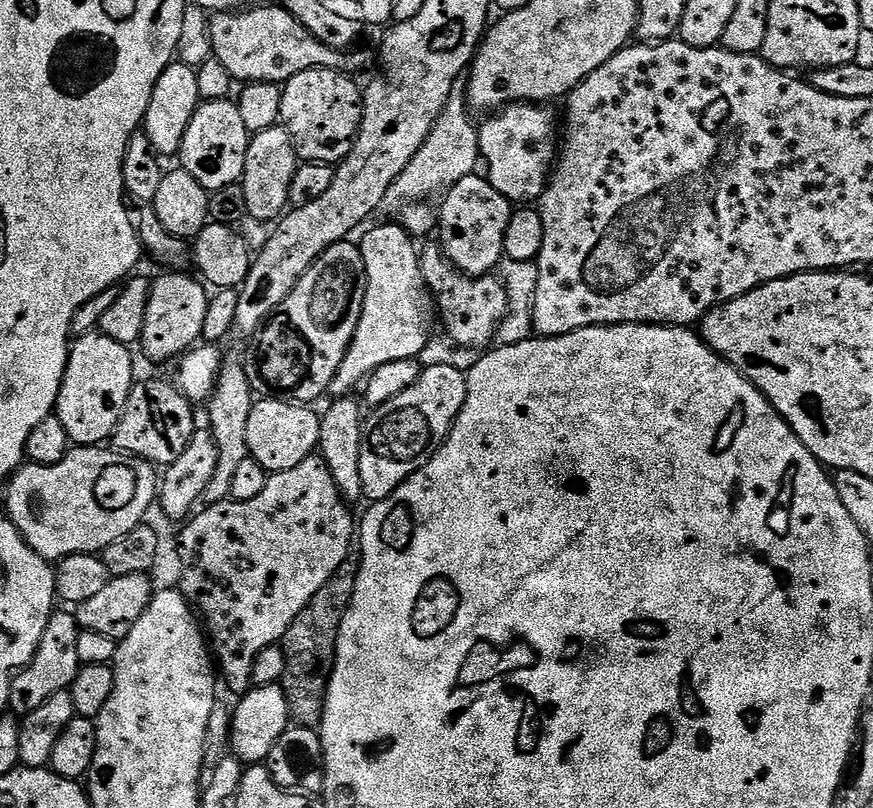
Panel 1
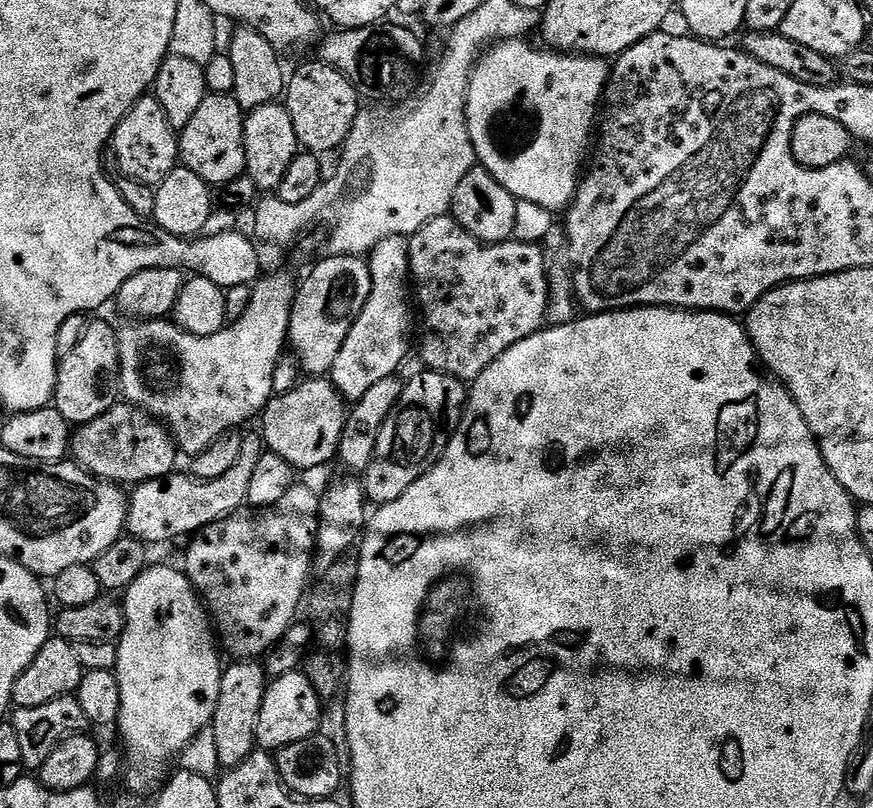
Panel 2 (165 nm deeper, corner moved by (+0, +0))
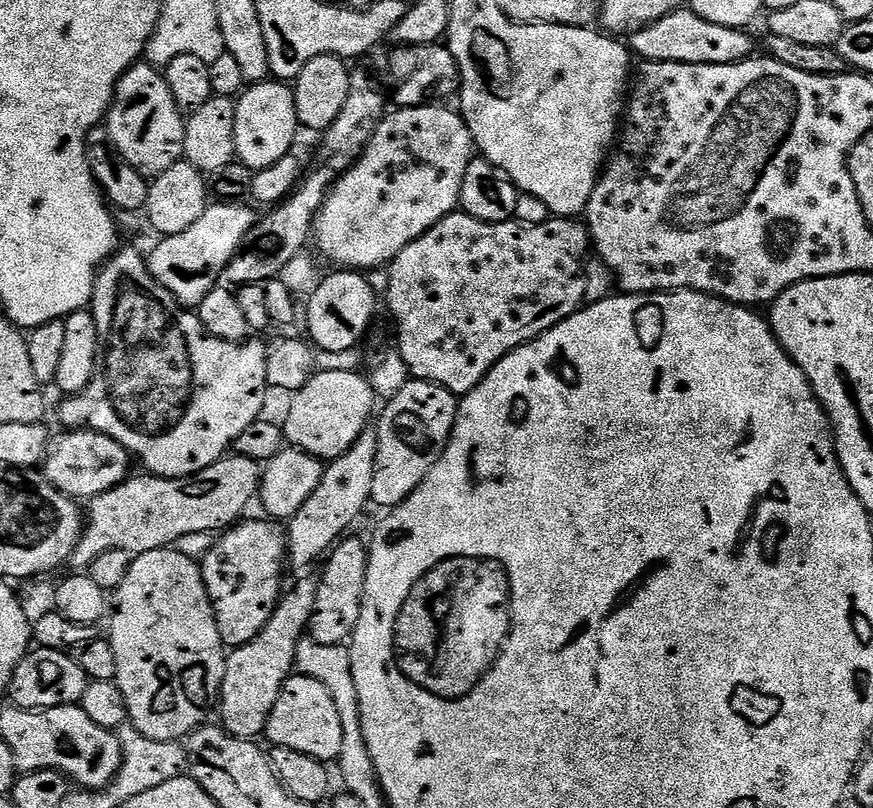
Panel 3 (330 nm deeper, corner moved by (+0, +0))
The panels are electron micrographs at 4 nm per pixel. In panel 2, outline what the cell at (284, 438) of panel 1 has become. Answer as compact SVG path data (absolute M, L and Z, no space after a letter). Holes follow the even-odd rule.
M308 378L305 381L305 384L300 384L297 388L282 393L281 396L280 393L273 395L262 413L262 421L264 420L262 439L267 451L278 454L278 458L286 458L286 462L290 462L290 466L297 470L320 468L323 464L328 464L331 460L337 459L346 419L346 401L330 379Z

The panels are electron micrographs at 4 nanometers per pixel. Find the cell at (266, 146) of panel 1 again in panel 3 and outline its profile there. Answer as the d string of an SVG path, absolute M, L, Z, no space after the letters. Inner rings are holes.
M269 78L259 84L248 84L236 100L236 160L251 168L253 173L266 170L266 166L274 166L278 158L286 158L293 151L296 128L300 127L296 113L296 94L287 83Z

